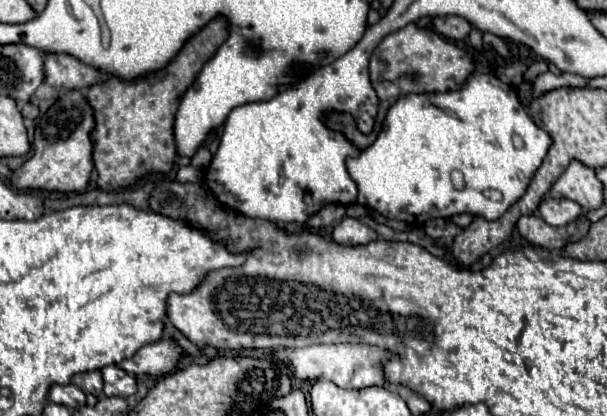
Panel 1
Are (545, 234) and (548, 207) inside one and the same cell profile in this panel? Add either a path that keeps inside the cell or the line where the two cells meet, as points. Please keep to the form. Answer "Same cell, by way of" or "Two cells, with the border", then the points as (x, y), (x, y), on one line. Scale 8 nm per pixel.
Two cells, with the border (537, 213), (548, 224), (550, 224), (550, 226), (562, 227), (566, 226), (566, 224), (571, 224), (572, 222), (575, 222), (584, 212)

